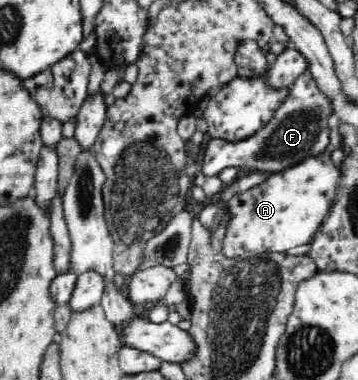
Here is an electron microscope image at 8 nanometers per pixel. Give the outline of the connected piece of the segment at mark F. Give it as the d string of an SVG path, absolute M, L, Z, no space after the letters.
M307 70L291 85L289 98L273 114L272 121L252 137L229 142L212 138L207 142L201 171L206 177L218 176L230 166L245 167L247 172L271 174L301 162L309 155L318 155L329 145L329 125L333 122L330 102L317 88Z

